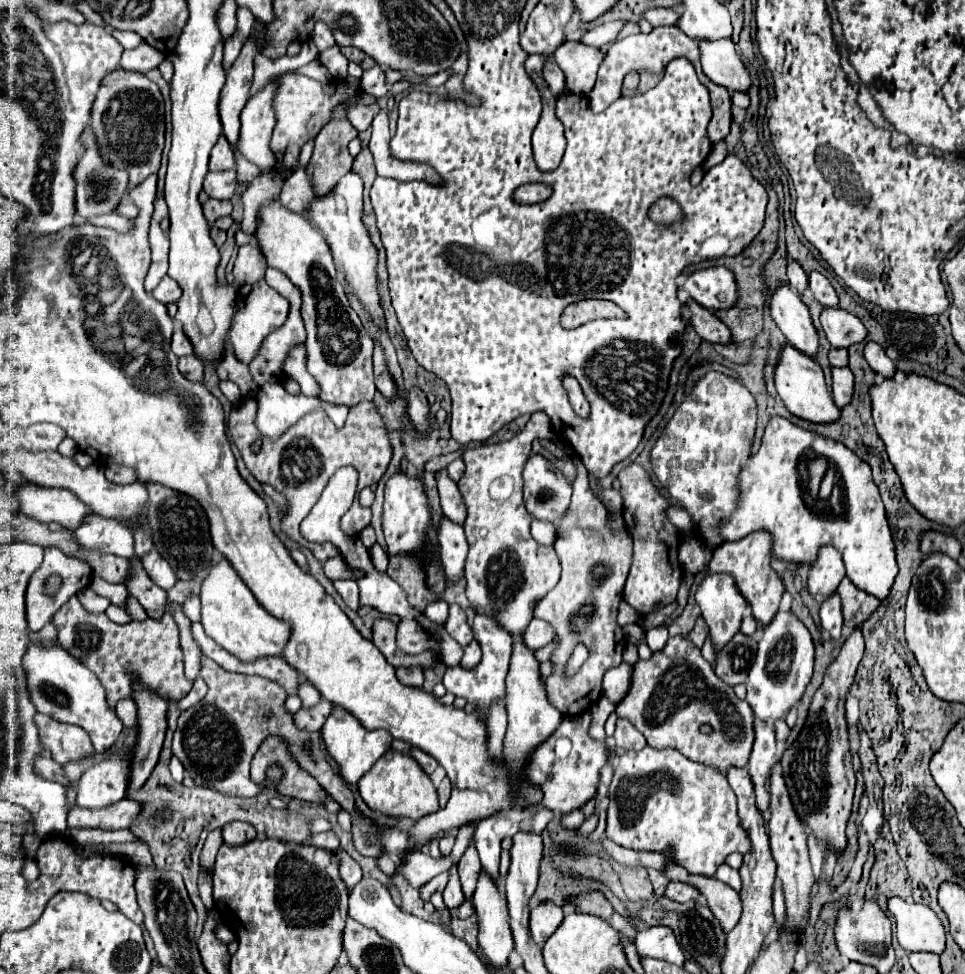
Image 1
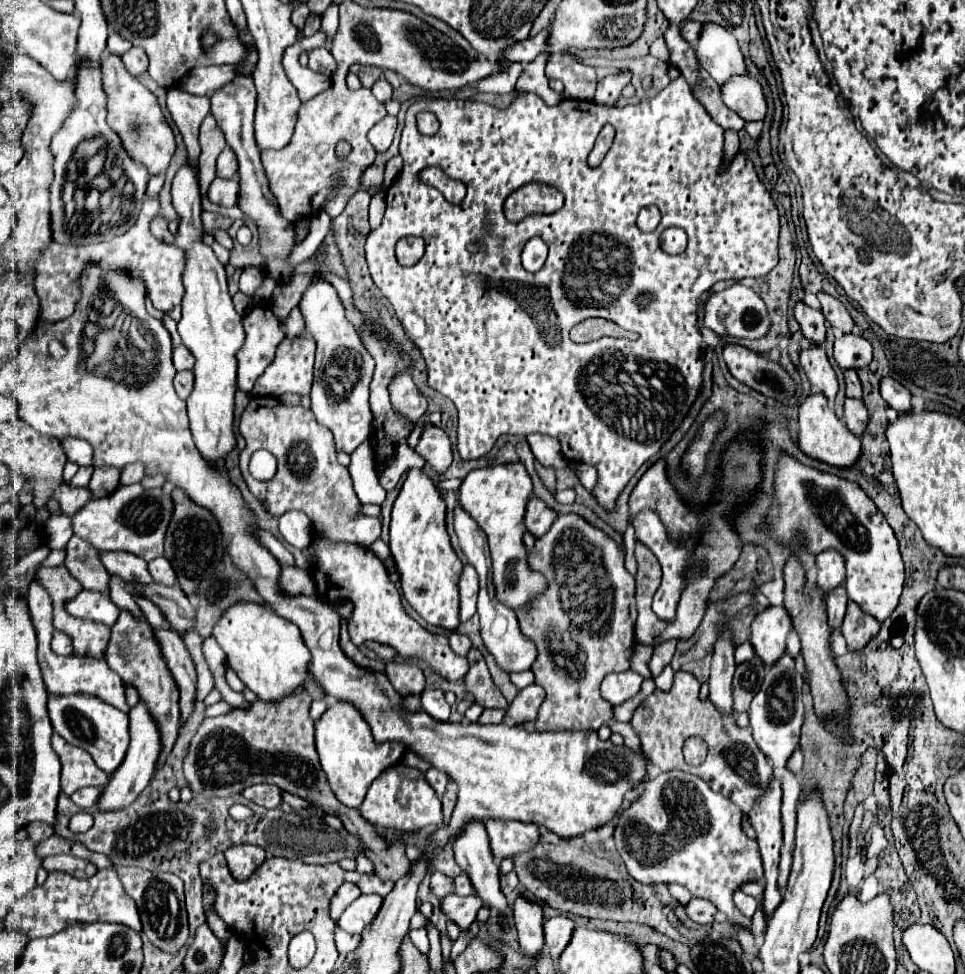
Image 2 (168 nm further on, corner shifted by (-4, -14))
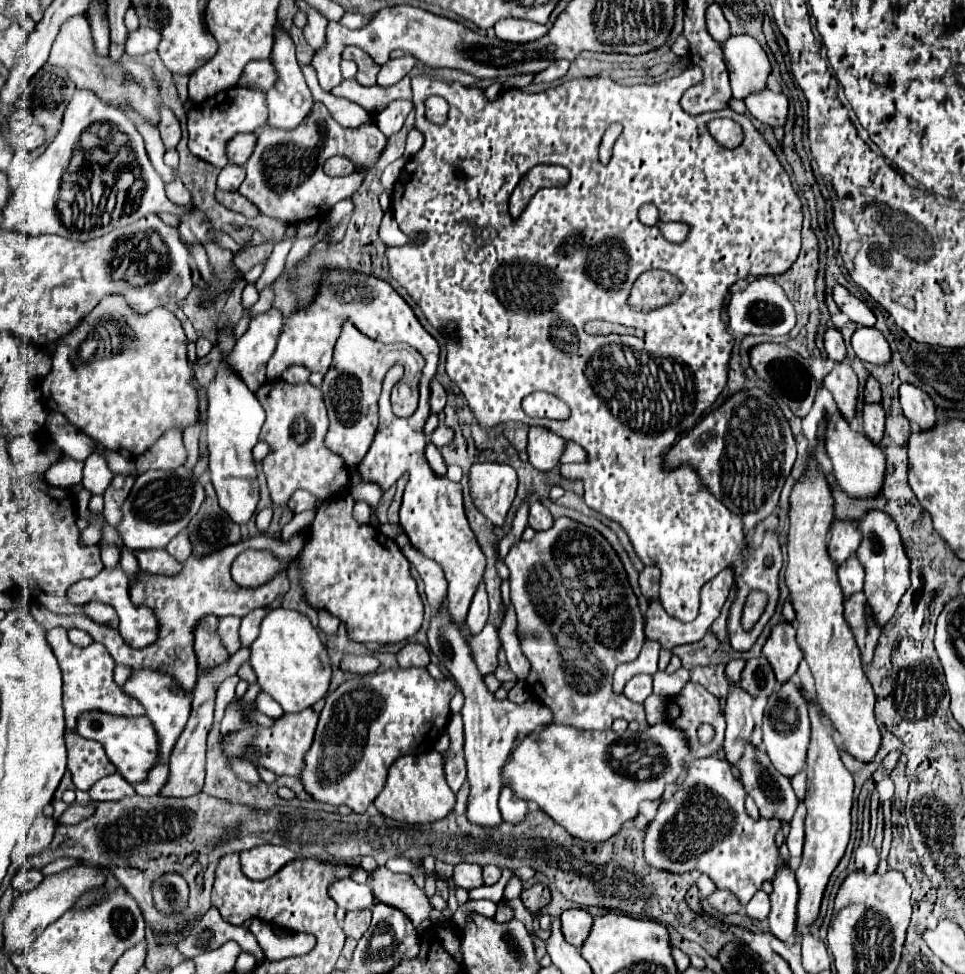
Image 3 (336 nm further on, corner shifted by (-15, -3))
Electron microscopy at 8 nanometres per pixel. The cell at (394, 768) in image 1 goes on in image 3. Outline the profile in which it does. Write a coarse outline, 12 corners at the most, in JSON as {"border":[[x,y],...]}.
{"border":[[435,749],[399,757],[373,801],[401,823],[453,811]]}

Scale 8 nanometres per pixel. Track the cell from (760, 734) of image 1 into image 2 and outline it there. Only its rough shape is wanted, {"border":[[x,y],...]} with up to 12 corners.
{"border":[[782,788],[748,814],[764,866],[762,912],[770,918],[782,902],[778,860],[782,846]]}

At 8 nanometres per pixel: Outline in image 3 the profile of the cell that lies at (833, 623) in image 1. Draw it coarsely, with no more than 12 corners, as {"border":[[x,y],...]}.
{"border":[[857,557],[839,567],[845,599],[863,591],[863,567]]}

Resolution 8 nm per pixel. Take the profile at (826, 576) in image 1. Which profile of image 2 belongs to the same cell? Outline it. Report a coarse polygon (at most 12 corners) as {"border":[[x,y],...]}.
{"border":[[838,550],[816,556],[818,586],[828,592],[844,582]]}

